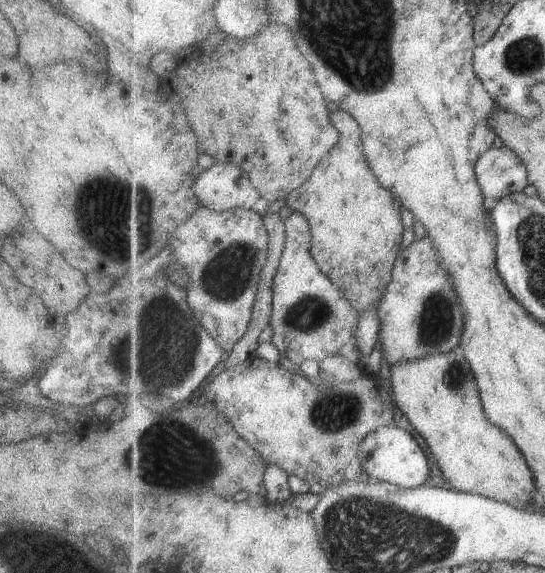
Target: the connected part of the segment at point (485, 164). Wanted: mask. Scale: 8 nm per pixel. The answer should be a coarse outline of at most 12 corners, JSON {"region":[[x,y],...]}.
{"region":[[505,145],[481,155],[489,203],[521,192],[528,167]]}

